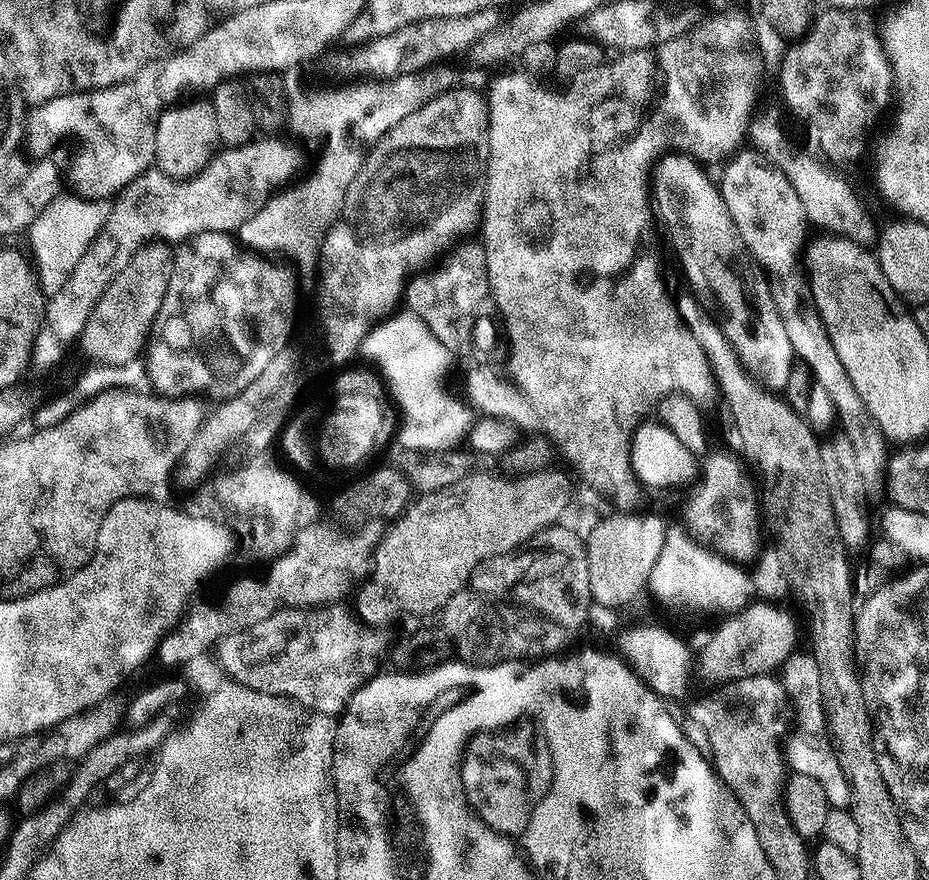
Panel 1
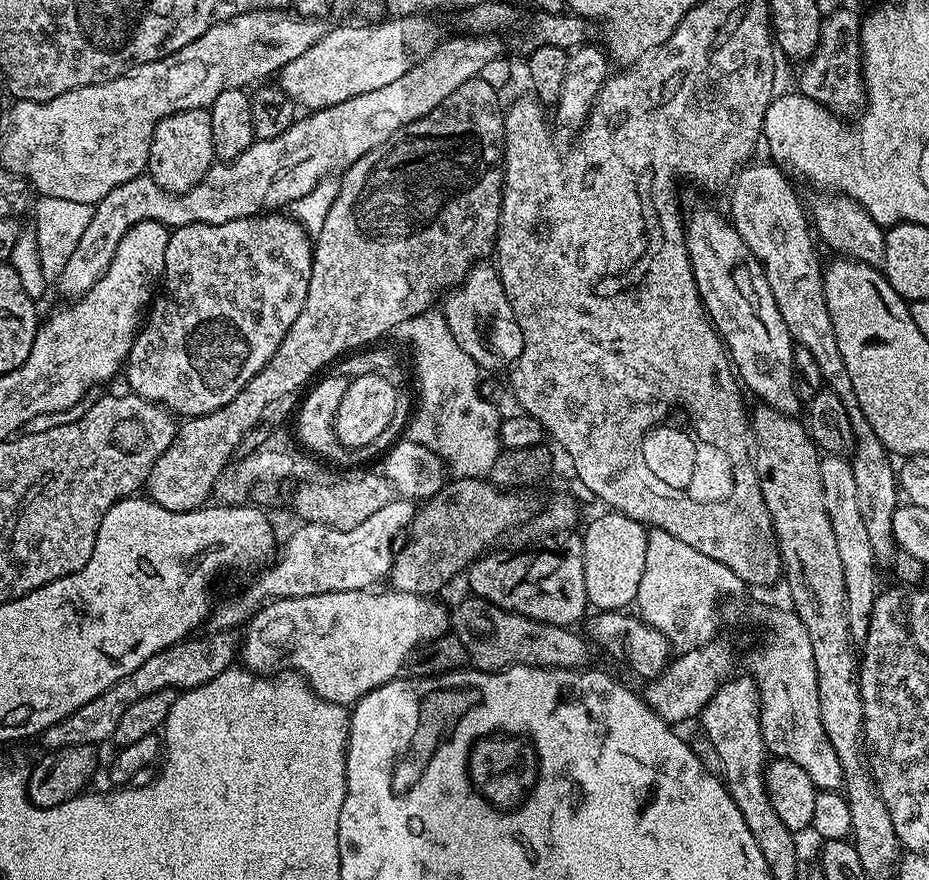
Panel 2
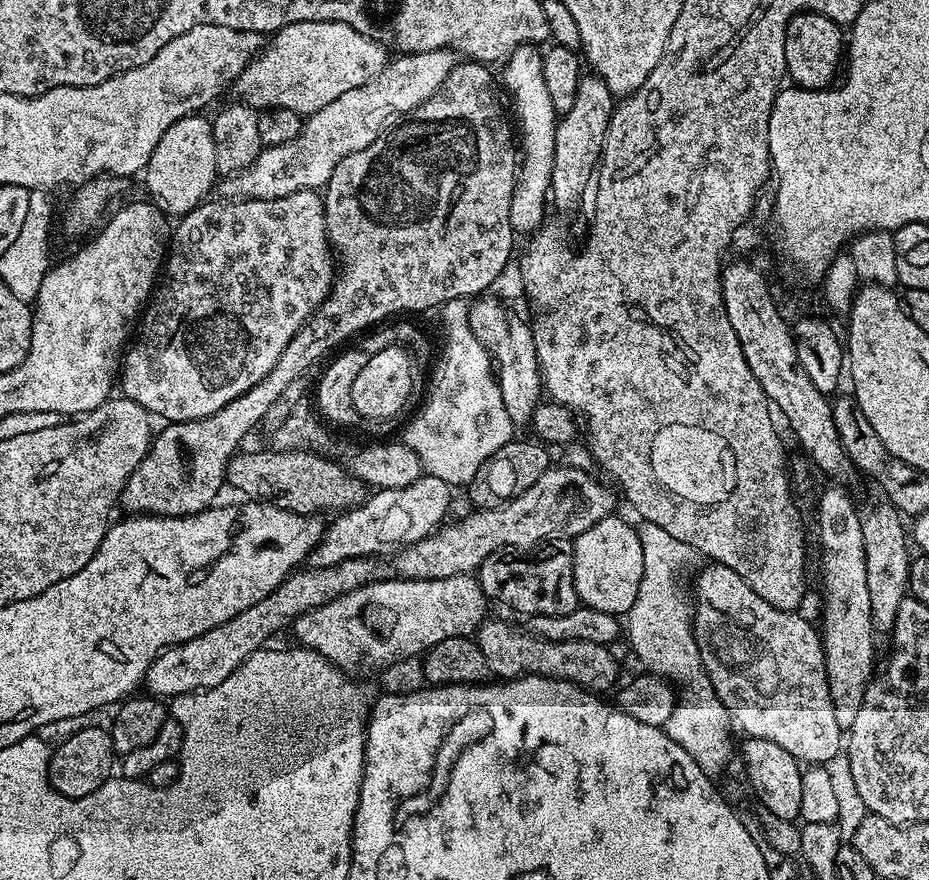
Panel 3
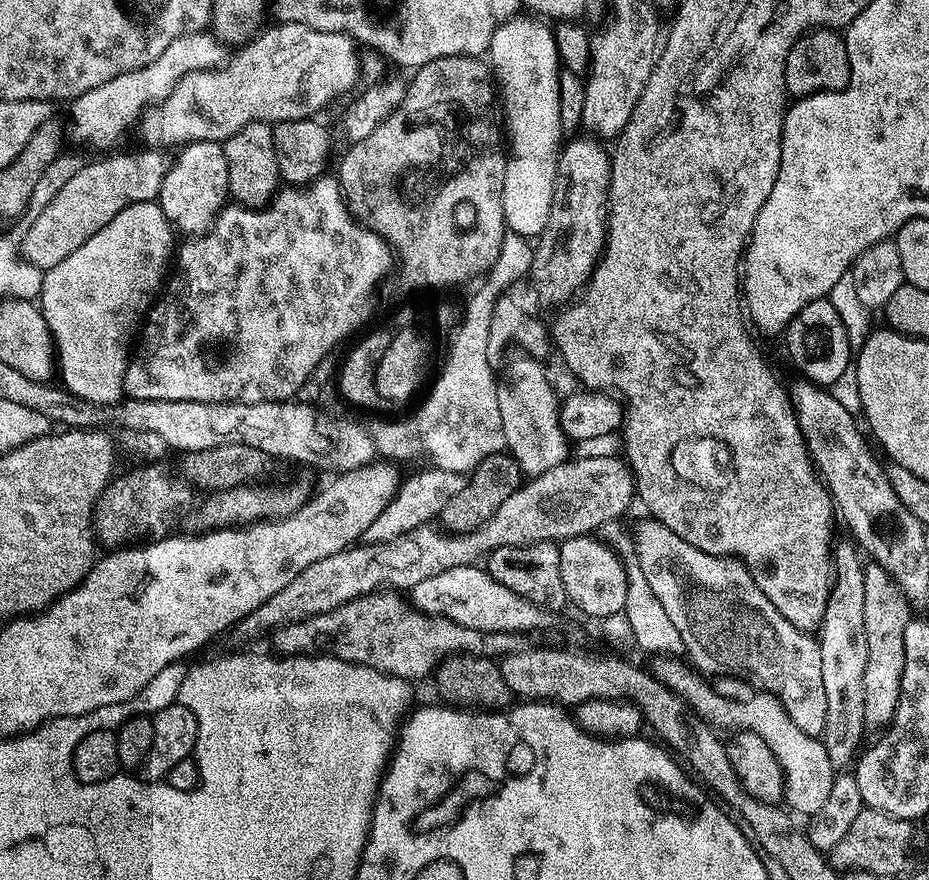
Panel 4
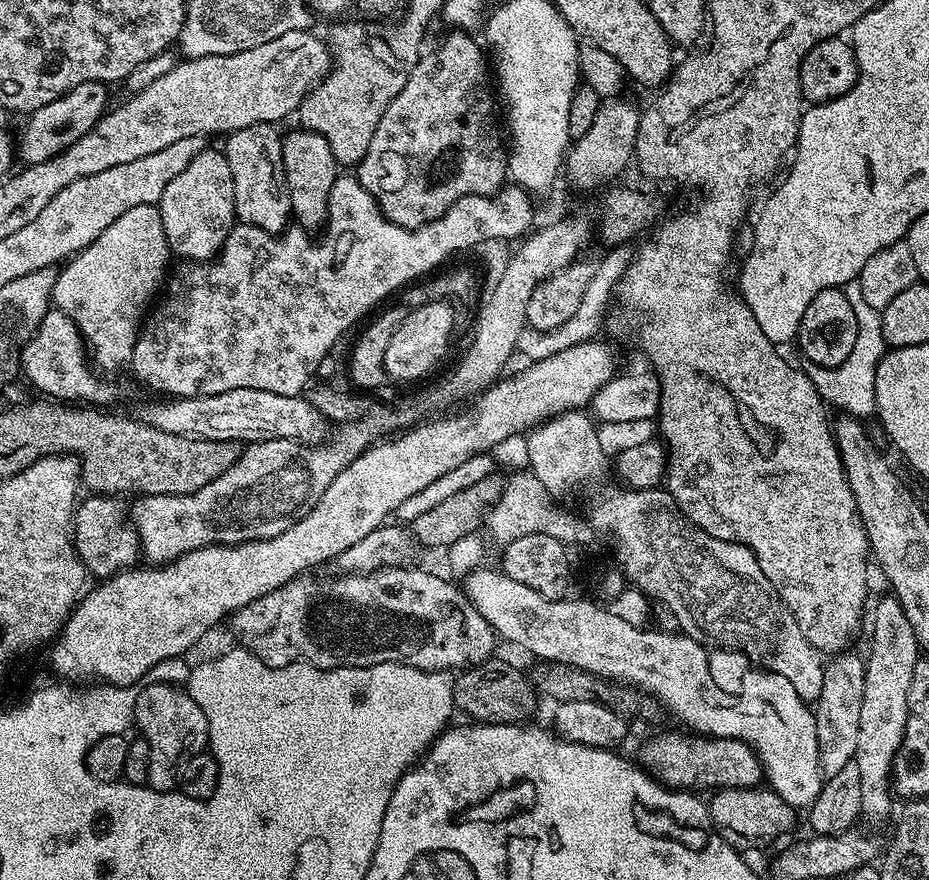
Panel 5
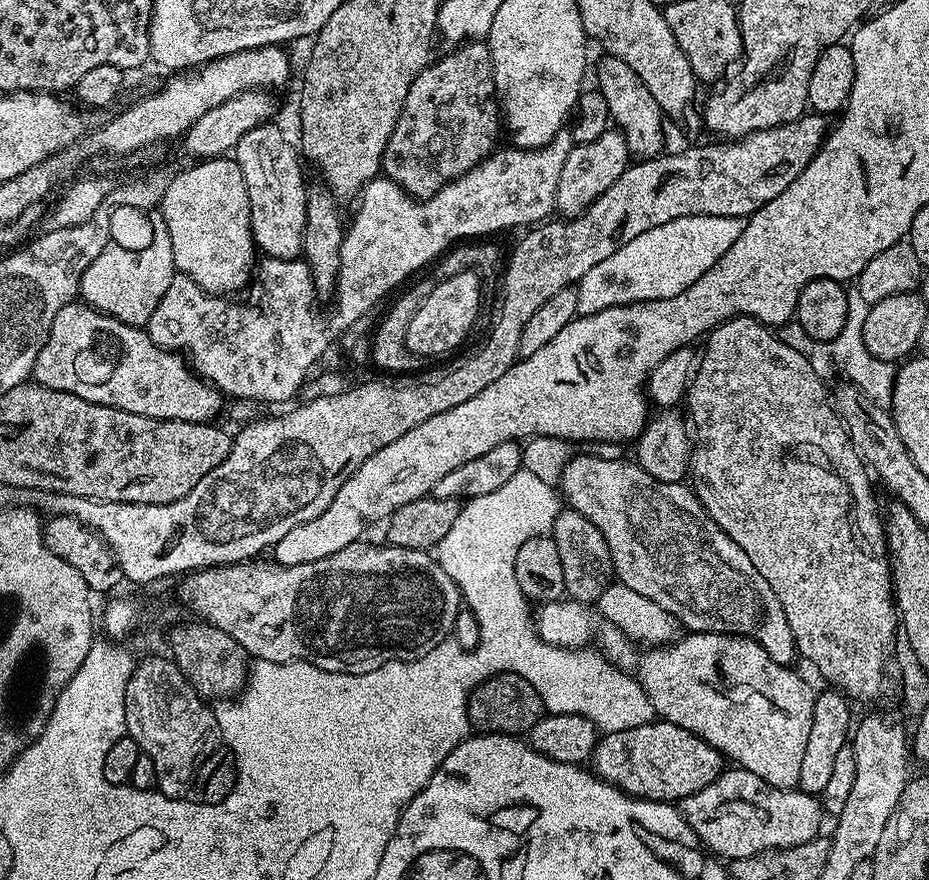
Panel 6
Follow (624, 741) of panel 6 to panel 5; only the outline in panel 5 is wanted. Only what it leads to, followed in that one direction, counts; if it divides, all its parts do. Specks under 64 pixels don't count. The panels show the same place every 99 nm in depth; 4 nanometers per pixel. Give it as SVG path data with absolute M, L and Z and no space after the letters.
M660 732L650 737L640 748L639 767L654 779L677 790L696 790L696 787L714 785L716 788L752 788L763 781L760 759L750 745L740 739L706 737L702 734L688 736L678 732Z

